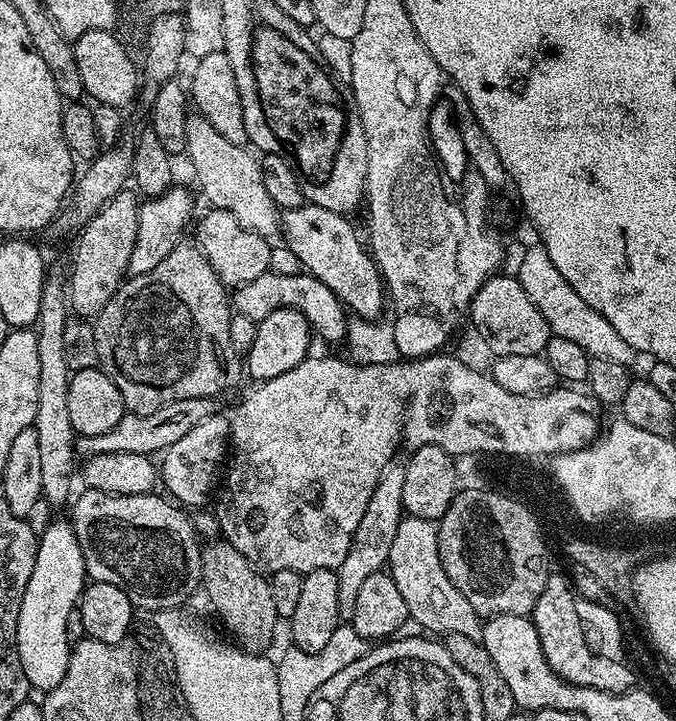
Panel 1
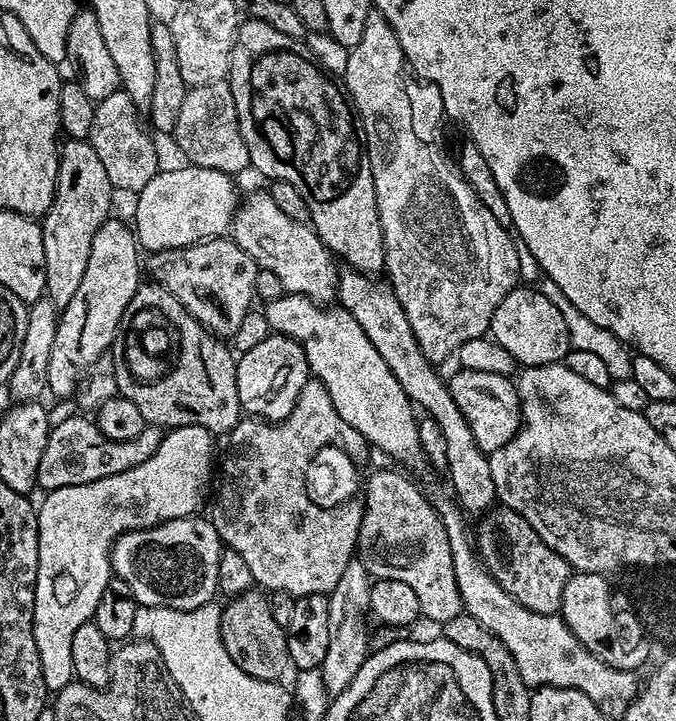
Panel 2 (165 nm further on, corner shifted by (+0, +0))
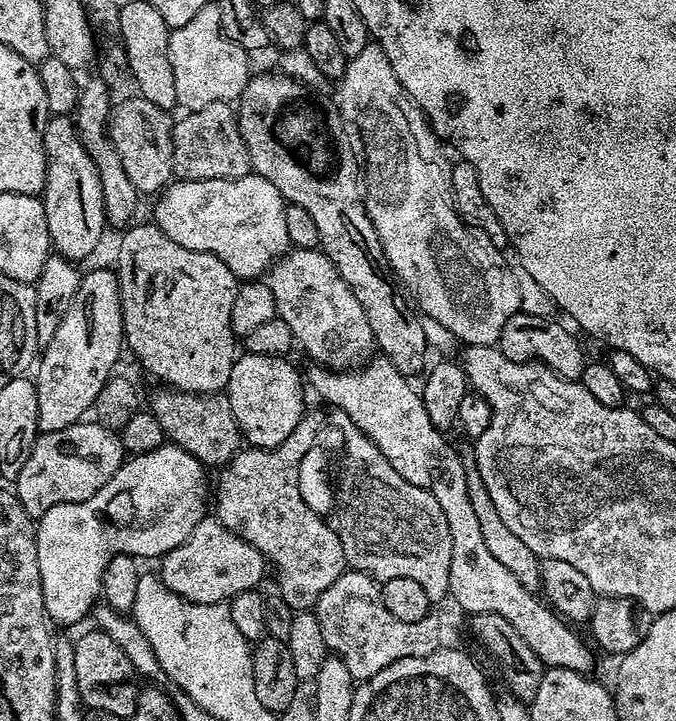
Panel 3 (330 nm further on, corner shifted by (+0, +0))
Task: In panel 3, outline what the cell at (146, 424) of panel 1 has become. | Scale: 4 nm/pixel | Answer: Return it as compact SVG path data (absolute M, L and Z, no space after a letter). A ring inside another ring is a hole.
M81 422L66 426L66 430L54 430L53 432L40 432L34 442L34 450L30 450L30 458L26 458L26 466L16 475L14 491L22 502L26 514L38 518L50 510L50 506L62 506L66 502L86 502L86 498L94 498L110 478L123 466L126 453L124 444L119 435L111 428L105 428L99 422Z

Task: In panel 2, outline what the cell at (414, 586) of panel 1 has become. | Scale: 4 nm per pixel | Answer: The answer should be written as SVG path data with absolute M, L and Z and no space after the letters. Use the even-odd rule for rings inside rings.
M403 471L400 472L376 472L368 480L368 489L363 489L364 517L358 552L369 576L406 582L406 586L418 594L421 617L425 621L437 620L437 625L443 626L462 612L450 542L446 538L444 523L436 513L435 503L427 500L420 493L419 486L407 480Z

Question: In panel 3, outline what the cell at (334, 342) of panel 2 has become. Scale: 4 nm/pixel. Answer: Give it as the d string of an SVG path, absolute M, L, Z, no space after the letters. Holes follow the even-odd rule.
M383 358L369 359L355 370L336 371L323 366L312 366L312 369L306 372L306 380L311 391L313 388L326 403L333 404L331 407L335 411L344 412L350 418L350 422L354 422L354 426L362 430L362 434L370 438L374 446L378 446L378 450L382 450L390 466L398 470L398 474L402 474L406 482L425 488L438 502L438 506L442 506L442 514L446 514L446 526L450 526L452 547L448 587L451 603L465 608L465 613L468 614L473 612L502 614L502 618L506 618L506 622L510 622L514 630L518 630L518 635L526 642L526 646L530 646L530 650L538 654L545 669L565 668L585 674L591 673L596 660L588 649L589 641L587 639L584 641L571 623L561 619L537 593L526 590L526 586L522 586L522 582L518 582L518 578L514 578L514 574L510 574L510 570L506 570L506 566L502 566L502 562L497 562L494 554L490 554L490 549L486 547L486 542L482 538L482 530L478 526L478 517L474 515L474 505L470 502L466 486L466 469L461 453L456 453L455 446L447 440L449 437L438 431L434 422L430 422L430 414L426 414L426 406L422 402L417 385L412 385L415 383L409 377L403 376L389 360Z

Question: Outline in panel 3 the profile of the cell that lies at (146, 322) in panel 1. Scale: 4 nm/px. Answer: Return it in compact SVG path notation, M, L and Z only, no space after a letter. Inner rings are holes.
M160 390L152 396L150 410L158 423L162 425L165 437L171 443L177 444L182 450L194 454L205 466L223 466L240 451L242 433L234 418L234 410L230 410L227 395L200 395L175 390Z

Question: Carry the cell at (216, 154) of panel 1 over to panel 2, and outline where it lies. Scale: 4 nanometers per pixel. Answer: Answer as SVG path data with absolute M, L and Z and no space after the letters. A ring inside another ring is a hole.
M258 192L247 198L246 210L237 209L230 234L239 248L254 258L259 269L271 270L281 279L285 293L302 294L325 306L337 299L338 267L332 253L321 242L315 228L294 222L294 218L278 209L269 193Z

